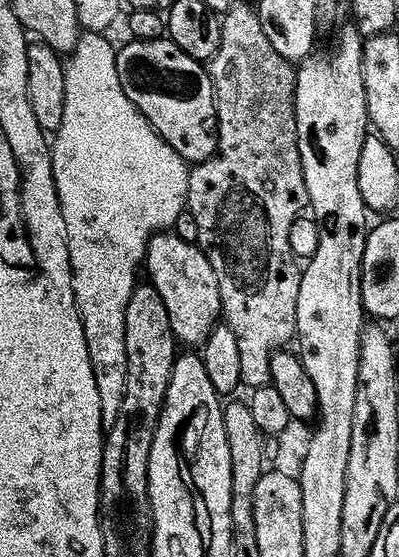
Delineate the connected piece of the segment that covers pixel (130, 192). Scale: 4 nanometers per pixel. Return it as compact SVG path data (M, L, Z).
M103 32L80 33L77 44L66 55L63 72L65 76L65 104L61 112L61 124L53 131L53 137L49 142L51 152L51 171L55 181L55 191L59 197L61 216L65 220L65 232L67 233L67 247L69 248L69 260L71 261L71 283L75 293L75 303L81 316L81 324L85 328L85 344L89 348L89 364L93 364L93 380L97 380L97 397L101 399L101 420L104 427L113 424L117 420L117 412L121 409L121 396L125 396L125 376L127 375L127 357L125 356L125 308L129 304L129 296L135 291L137 279L135 273L141 270L147 257L147 246L154 234L161 234L172 229L171 226L179 217L184 217L187 204L187 176L189 163L184 158L177 156L165 140L145 120L145 116L125 96L121 88L121 80L117 76L117 60L115 59L116 47L111 46L107 39L108 35Z

